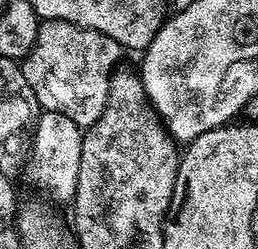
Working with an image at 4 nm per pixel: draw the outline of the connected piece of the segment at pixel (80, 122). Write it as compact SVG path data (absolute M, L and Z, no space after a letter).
M42 21L35 47L29 56L24 58L21 70L23 75L27 75L27 83L31 83L31 91L35 91L37 104L44 112L67 115L71 123L75 123L84 131L97 122L103 115L103 109L107 107L109 84L113 82L115 70L122 64L121 56L121 45L107 35L75 27L66 21Z

